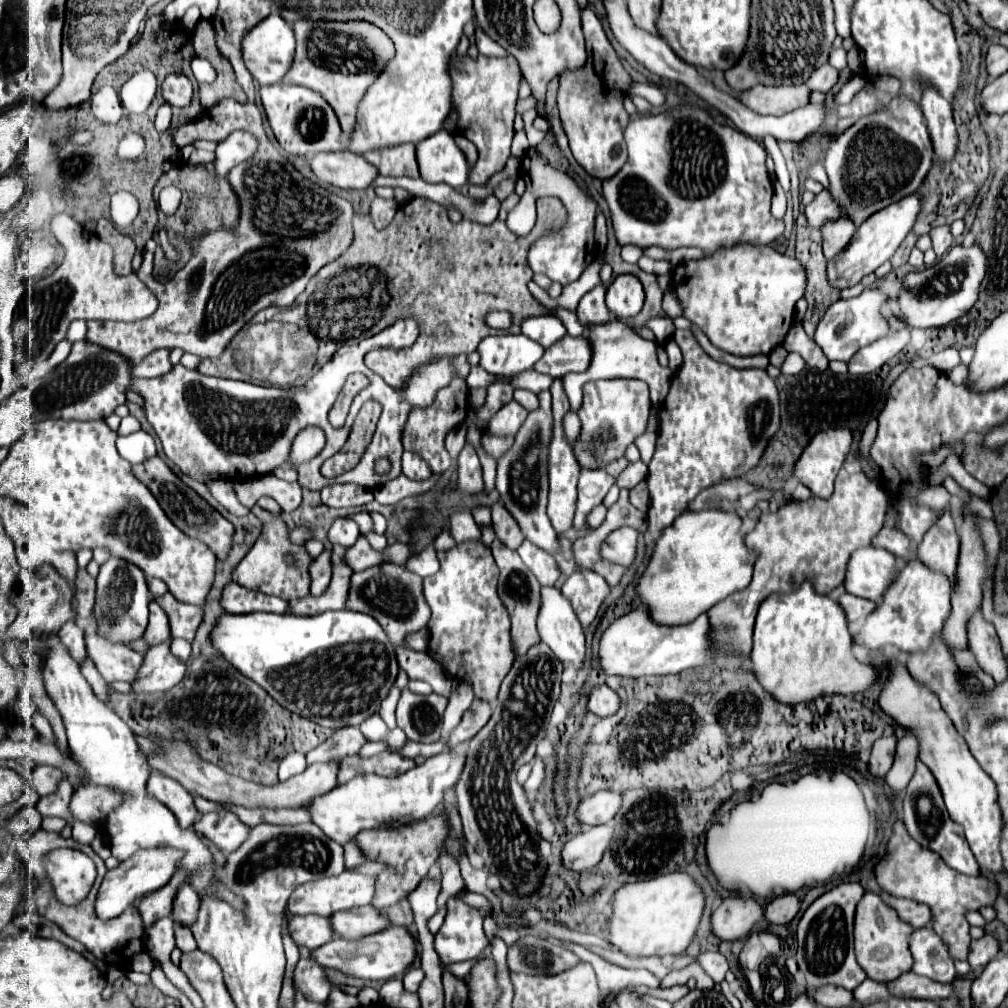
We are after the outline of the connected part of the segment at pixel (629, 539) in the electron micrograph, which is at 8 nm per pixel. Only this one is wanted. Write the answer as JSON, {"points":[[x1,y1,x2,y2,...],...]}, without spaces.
{"points":[[620,528,612,532,602,546,602,556,614,564,632,566,636,560,636,546,638,546,638,532,634,528]]}

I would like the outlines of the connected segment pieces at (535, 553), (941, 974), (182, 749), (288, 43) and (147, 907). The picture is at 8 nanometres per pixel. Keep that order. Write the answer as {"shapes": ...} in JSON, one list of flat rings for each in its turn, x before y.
{"shapes":[[[524,540,520,544,520,548,518,548,518,554,520,554,522,562,532,570,532,574,538,578,538,582,542,586,552,586,558,580,560,570,556,566,556,560,548,552,542,552,538,546]],[[928,926,914,930,910,936,910,952,914,956,912,972,936,982,952,982,956,976,954,960,948,952,948,944]],[[148,734,146,738,160,746,158,750,148,754,150,768,178,780,190,794,202,796,202,798,208,798,208,800,234,804,234,806,244,806,244,808,272,808,272,810,278,810,278,808,304,808,314,798,324,796,326,792,330,792,336,786,338,764,334,764,334,762,312,764,302,774,292,776,288,782,280,782,276,786,260,786,260,784,254,784,254,782,246,782,238,776,232,776,232,774,224,772,222,768,218,768,216,764,204,760,188,740,158,738,154,734]],[[274,12,258,26,254,26,242,40,242,56,246,68,260,84,278,84,284,78,284,74,290,70,290,64,294,62,294,52,296,52,294,30,278,12]],[[176,874,176,876,172,876,170,884,166,884,158,892,152,892,152,894,144,896,144,900,140,900,138,912,142,916,144,928,150,928,156,920,160,920,164,916,170,916,170,904,172,904,172,900,176,896,178,884,184,884,184,882,186,882,184,876]]]}

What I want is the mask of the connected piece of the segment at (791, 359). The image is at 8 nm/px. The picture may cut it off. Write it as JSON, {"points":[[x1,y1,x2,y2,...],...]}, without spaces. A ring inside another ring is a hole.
{"points":[[788,354,784,364,780,366,780,372,784,374,798,374,804,368,804,360,798,354]]}

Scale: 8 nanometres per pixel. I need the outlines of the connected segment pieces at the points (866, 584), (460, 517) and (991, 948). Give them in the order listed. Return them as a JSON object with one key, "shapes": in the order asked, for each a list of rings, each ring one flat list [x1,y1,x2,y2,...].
{"shapes":[[[860,548,852,554,846,570,846,592,880,602,898,576,896,556,884,548]],[[468,512,452,514,452,518,450,518,450,534,456,540,456,544,482,538,482,532,478,530,472,514,468,514]],[[984,934,980,940,972,940,968,964,972,966,972,970,978,972,978,970,984,968,998,952,1000,952,998,938,996,938,994,934]]]}

